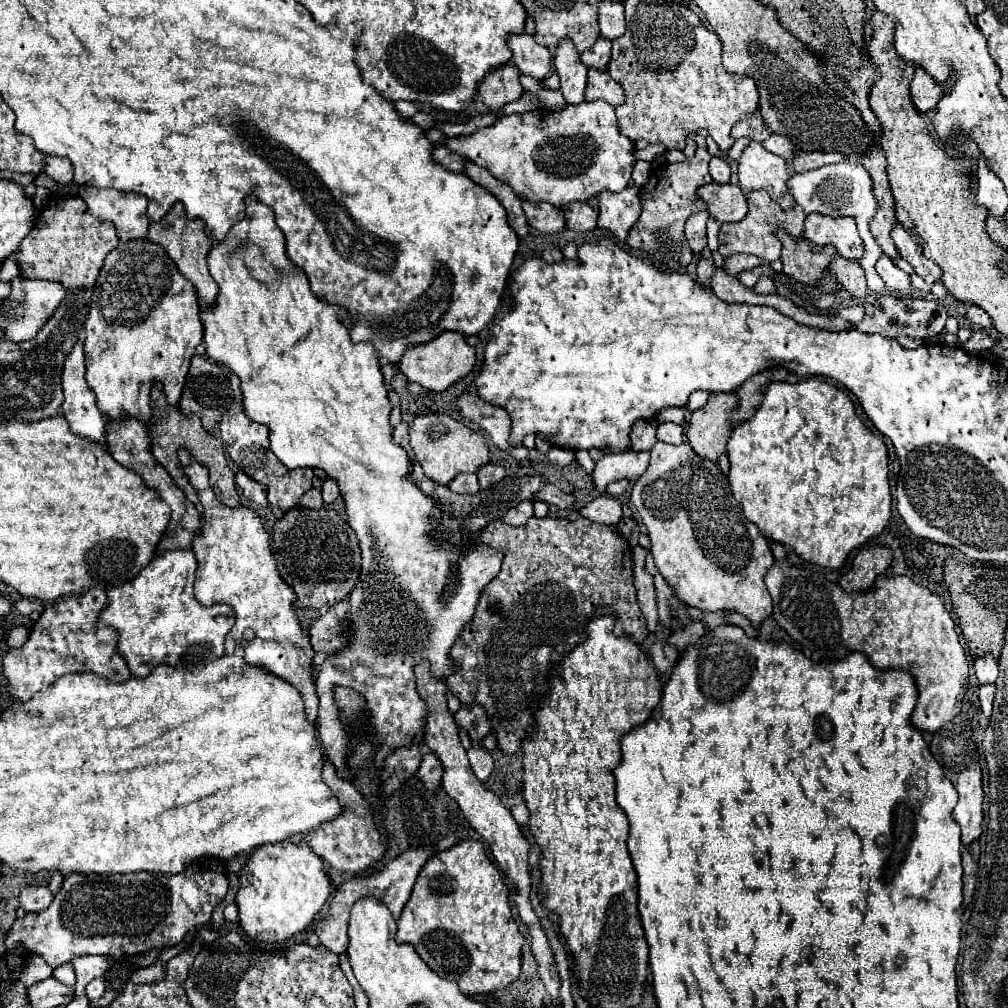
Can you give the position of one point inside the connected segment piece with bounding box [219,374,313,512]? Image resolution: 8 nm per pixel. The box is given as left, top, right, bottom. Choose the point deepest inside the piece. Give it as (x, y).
(247, 442)

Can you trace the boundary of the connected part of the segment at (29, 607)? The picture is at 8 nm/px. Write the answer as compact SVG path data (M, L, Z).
M21 598L21 600L17 600L13 606L15 606L15 610L17 610L19 614L23 614L23 616L29 616L31 612L43 612L43 604L41 604L39 600Z

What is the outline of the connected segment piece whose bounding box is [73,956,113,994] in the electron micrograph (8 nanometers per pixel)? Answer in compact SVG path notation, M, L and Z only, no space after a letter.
M83 956L75 958L75 974L77 974L77 984L75 984L75 994L85 992L85 986L97 978L97 976L107 976L109 968L113 966L113 960L107 956Z

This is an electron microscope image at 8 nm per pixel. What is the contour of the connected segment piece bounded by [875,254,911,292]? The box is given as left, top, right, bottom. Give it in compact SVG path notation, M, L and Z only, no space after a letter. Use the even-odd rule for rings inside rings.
M883 254L883 256L877 260L875 268L877 268L881 280L885 282L887 290L891 290L891 292L893 292L893 290L895 290L895 292L905 292L905 290L911 286L909 276L907 276L903 270L899 270L897 266L893 266L893 262L891 262L889 256Z

